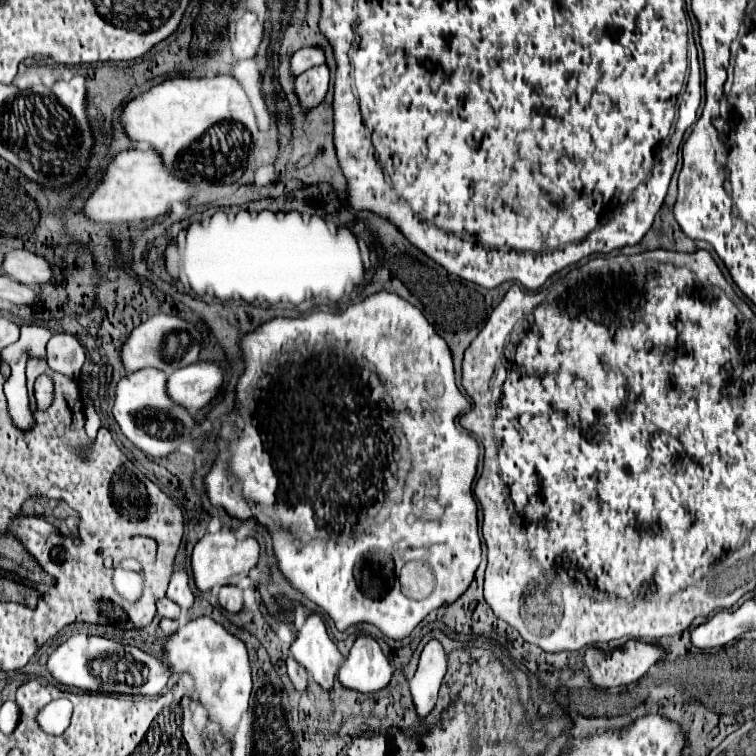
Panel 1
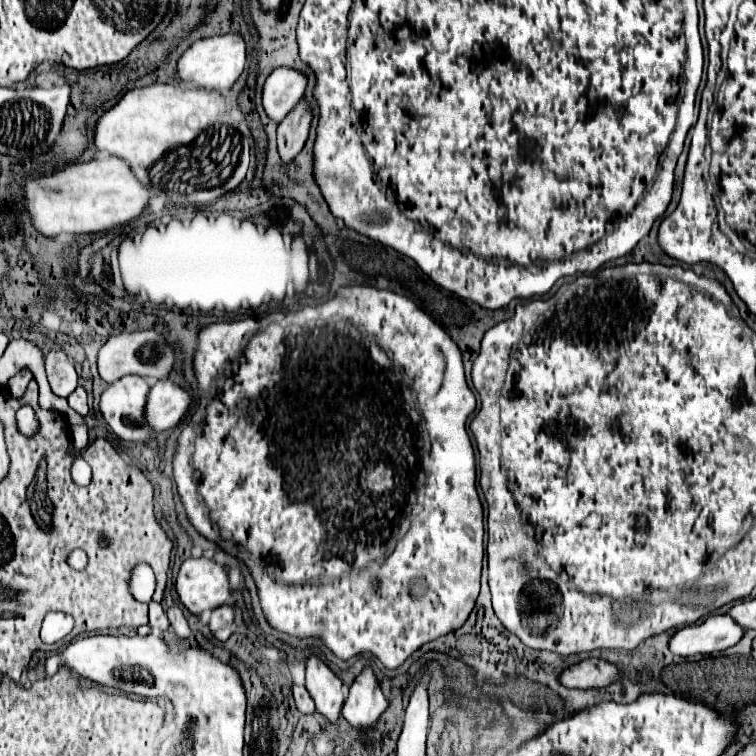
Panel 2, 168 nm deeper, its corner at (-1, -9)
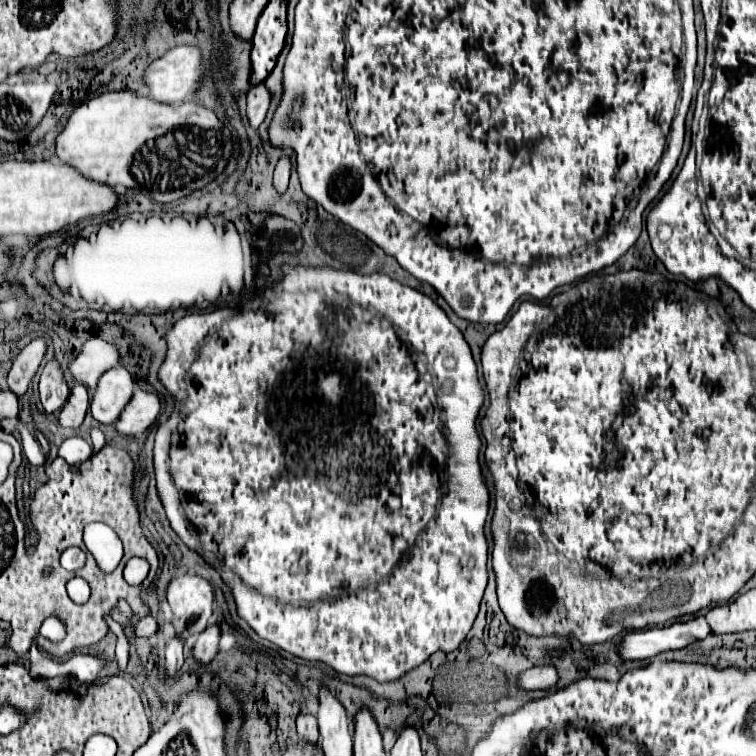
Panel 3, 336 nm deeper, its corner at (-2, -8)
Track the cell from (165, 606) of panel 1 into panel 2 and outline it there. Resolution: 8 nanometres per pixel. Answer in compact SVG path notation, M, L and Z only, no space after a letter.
M149 602L149 626L153 632L165 632L169 628L169 620L159 602Z

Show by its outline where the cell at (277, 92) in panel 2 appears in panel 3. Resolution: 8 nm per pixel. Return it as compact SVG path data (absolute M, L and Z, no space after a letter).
M264 83L250 89L250 93L248 93L248 119L254 129L258 129L260 123L266 119L266 113L270 109L270 99L272 99L272 93Z

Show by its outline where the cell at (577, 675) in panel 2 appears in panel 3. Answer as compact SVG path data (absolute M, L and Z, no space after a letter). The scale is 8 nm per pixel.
M552 665L532 667L520 675L520 687L524 689L550 689L558 683L558 671Z

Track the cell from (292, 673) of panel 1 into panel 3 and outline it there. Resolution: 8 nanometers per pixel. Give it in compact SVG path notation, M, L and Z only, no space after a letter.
M300 713L298 719L296 719L296 725L298 725L298 733L304 739L308 739L308 741L316 741L318 739L318 723L316 723L314 715Z

